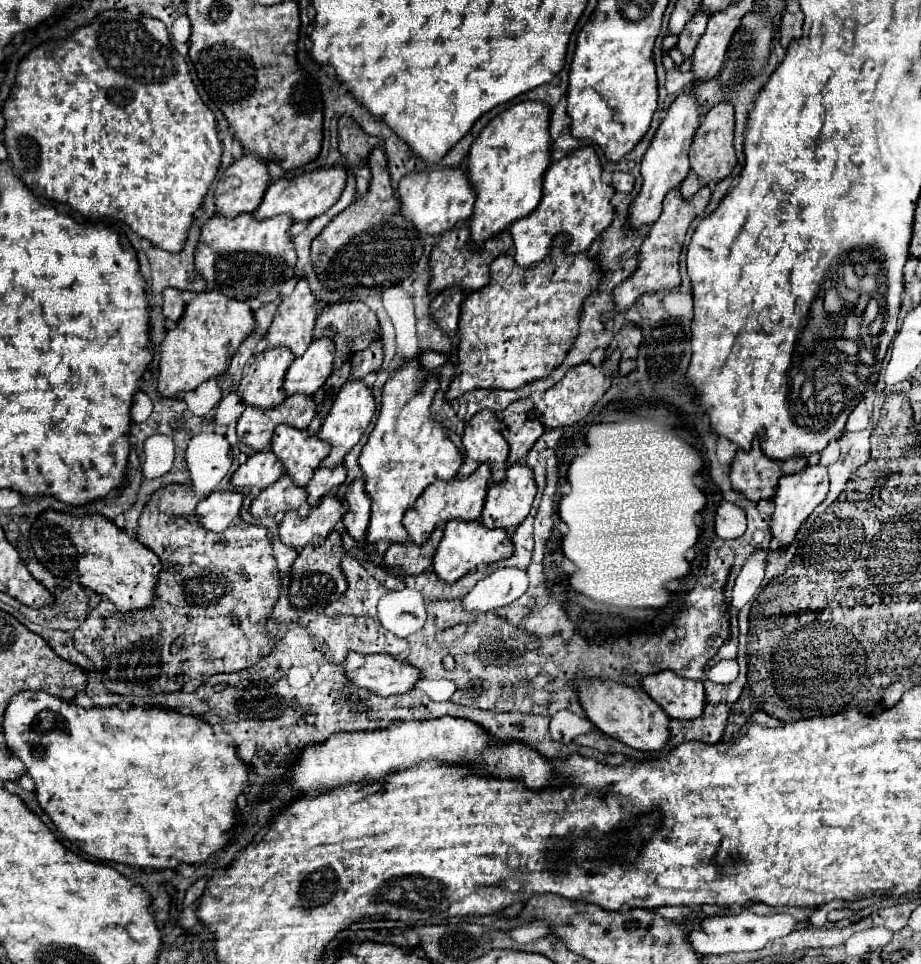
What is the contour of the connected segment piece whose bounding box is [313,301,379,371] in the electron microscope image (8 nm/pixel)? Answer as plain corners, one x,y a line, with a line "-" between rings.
345,301
337,305
327,305
319,313
315,331
313,331
313,339
321,339
321,337
327,337
335,343
333,371
337,371
353,353
367,349
379,337
379,323
377,323
375,313
371,313
371,309
363,301

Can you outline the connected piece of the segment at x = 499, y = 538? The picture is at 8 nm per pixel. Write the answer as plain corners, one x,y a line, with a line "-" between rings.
453,519
445,525
445,535
435,551
433,573
447,585
453,585
477,565
481,563
489,565
489,563
507,559
511,557
511,553
513,553
513,543
511,543
511,537
503,529
487,529
479,521
463,523
459,519

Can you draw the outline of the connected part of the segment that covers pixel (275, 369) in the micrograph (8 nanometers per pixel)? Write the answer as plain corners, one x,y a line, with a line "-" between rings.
269,347
253,357
243,371
241,383
237,385
241,401
259,409
277,407
285,399
281,383
293,359
295,357
285,347

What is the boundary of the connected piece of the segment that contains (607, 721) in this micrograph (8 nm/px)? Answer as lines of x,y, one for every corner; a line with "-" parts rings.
591,681
579,685
581,705
589,721
601,729
605,735
625,743
631,749
639,751
661,751
669,743
669,717
665,715
663,707
657,705
643,689
633,689
613,681

